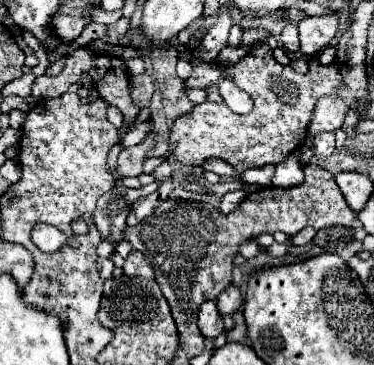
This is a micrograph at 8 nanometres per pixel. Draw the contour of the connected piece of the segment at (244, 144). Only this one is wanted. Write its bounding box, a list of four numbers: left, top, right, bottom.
[170,50,342,174]

